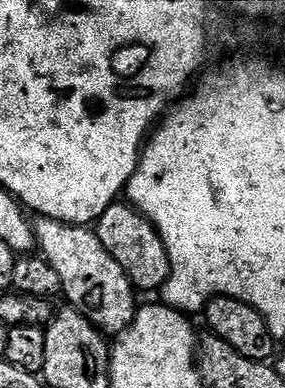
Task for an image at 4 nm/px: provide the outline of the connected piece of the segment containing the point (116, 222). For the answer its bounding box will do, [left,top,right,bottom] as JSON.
[95,201,169,292]

